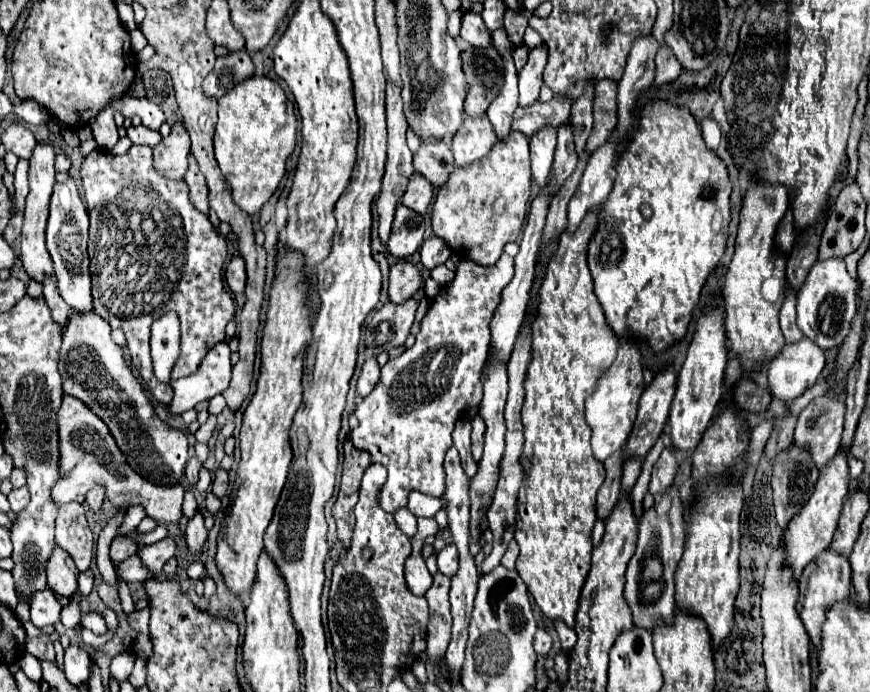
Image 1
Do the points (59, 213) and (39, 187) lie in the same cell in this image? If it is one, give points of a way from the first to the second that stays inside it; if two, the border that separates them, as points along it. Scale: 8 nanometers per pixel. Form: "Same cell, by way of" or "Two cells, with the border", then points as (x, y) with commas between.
Two cells, with the border (55, 275), (53, 269), (53, 262), (46, 246), (45, 235), (49, 218), (50, 200), (56, 183)

